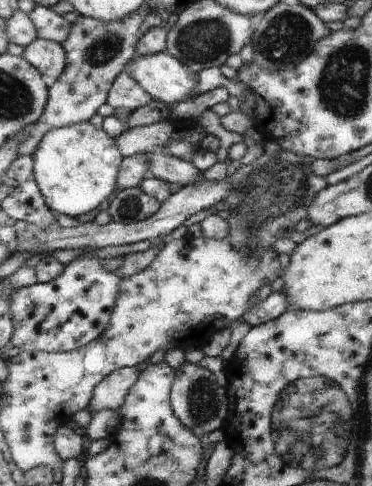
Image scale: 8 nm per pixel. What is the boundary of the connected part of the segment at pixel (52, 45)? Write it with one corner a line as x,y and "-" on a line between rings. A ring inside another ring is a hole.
39,38
24,52
23,57
43,75
59,79
68,68
68,52
63,44

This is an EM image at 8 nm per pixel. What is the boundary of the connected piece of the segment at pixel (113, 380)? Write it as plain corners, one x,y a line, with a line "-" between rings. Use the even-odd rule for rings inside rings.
126,367
113,372
100,386
96,387
88,411
93,414
104,409
121,409
128,393
140,380
141,374
139,368
135,367

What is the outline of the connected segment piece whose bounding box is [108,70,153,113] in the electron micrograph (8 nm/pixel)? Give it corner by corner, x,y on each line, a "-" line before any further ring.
125,70
111,88
108,104
117,109
135,112
152,102
153,98
143,89
143,86

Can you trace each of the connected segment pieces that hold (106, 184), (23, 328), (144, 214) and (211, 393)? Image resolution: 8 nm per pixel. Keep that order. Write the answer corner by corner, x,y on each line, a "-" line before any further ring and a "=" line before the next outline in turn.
91,122
51,130
38,145
34,176
45,203
61,215
79,219
103,206
116,192
124,156
115,138
=
77,257
64,266
63,273
49,283
23,287
12,295
16,326
12,344
23,351
65,353
77,351
98,340
111,324
121,295
122,276
109,272
100,257
=
139,186
119,192
107,211
112,221
131,225
151,219
161,208
162,205
=
185,361
175,369
175,377
171,390
172,410
177,418
191,431
200,437
221,427
227,416
227,398
224,388
216,384
214,375
198,364
190,364

